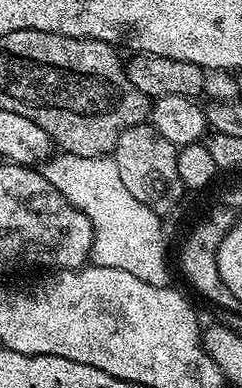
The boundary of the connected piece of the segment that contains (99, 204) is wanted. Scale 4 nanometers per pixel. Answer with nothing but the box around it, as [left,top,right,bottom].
[42,152,169,285]

